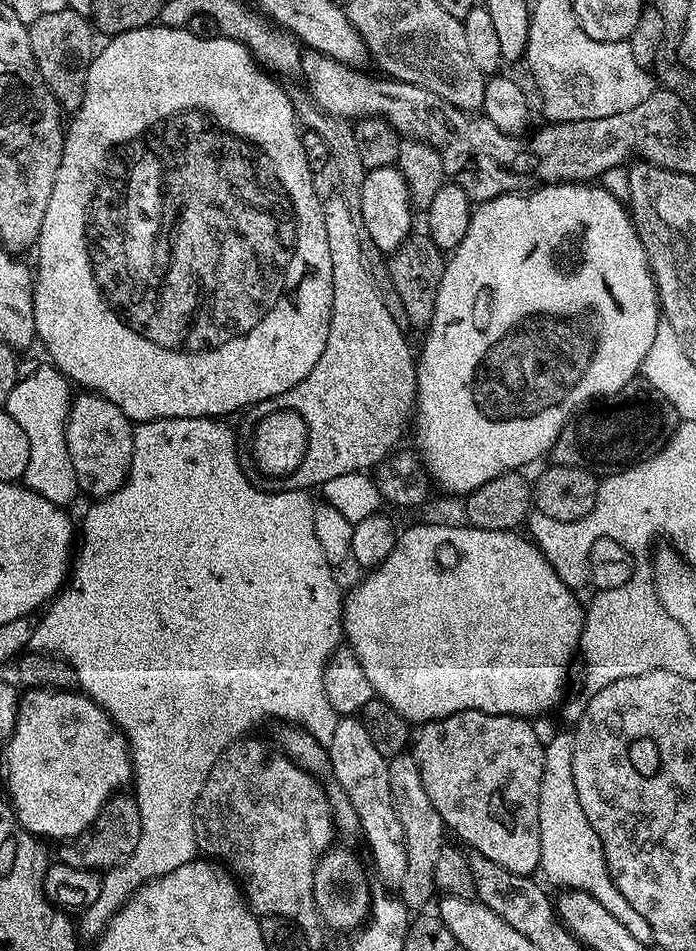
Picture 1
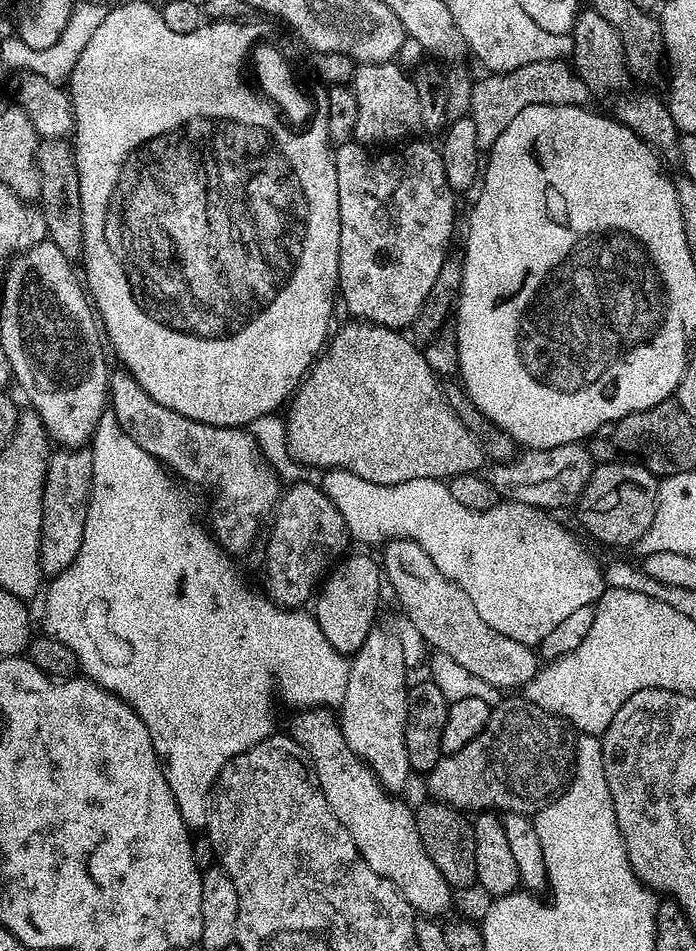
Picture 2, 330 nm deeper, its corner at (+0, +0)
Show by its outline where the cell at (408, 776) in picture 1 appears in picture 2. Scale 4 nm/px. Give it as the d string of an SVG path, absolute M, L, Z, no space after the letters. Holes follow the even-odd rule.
M504 698L496 708L492 709L490 718L486 722L486 726L474 737L470 742L466 742L466 746L462 746L462 750L457 752L449 752L441 755L440 761L434 766L432 772L427 773L426 780L428 780L428 792L433 801L448 804L452 808L459 808L468 814L480 814L485 810L499 810L501 813L507 814L510 812L523 812L525 814L535 814L541 808L547 806L551 800L555 800L557 796L564 793L564 789L572 780L572 773L576 766L576 746L573 737L568 737L569 729L566 727L563 720L559 716L550 714L546 710L542 710L538 706L534 706L529 700L517 698L517 700L510 700Z

